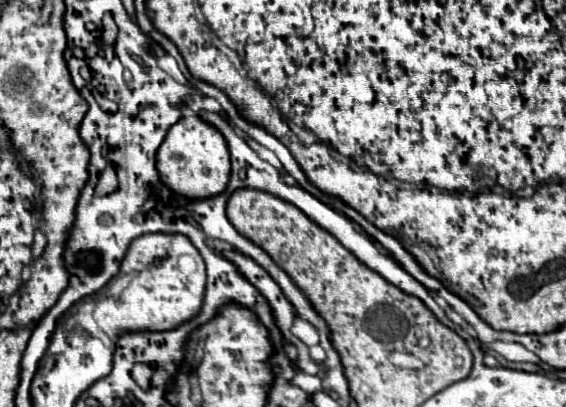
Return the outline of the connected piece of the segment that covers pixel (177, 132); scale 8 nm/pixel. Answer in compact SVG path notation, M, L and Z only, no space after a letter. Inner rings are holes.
M200 116L180 118L166 134L156 152L156 170L160 182L174 194L188 200L204 200L226 190L230 180L230 152L218 128L204 122Z

